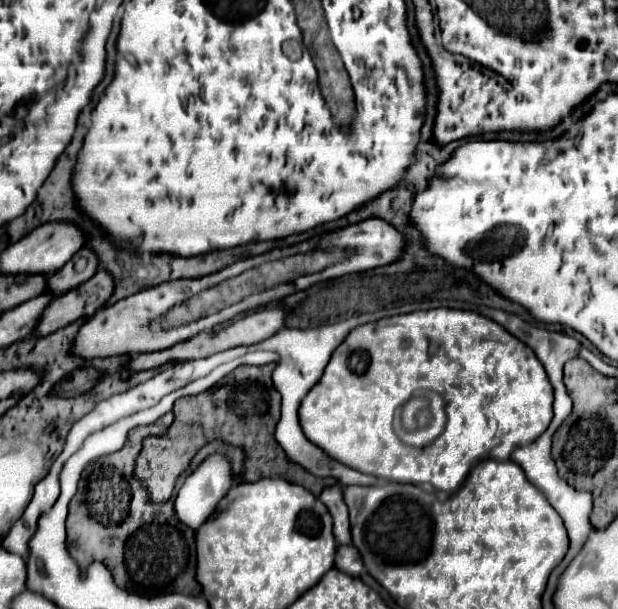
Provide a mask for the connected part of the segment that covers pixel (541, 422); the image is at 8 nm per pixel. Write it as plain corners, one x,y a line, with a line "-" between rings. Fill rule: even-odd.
430,309
394,315
356,327
332,353
322,379
300,405
304,435
336,461
388,481
420,485
430,483
438,491
456,491
472,465
486,457
504,439
526,445
538,439
552,419
552,385
534,351
510,335
504,327
474,311
-
414,391
436,391
444,397
446,427
428,447
418,449
400,441
394,433
394,413

